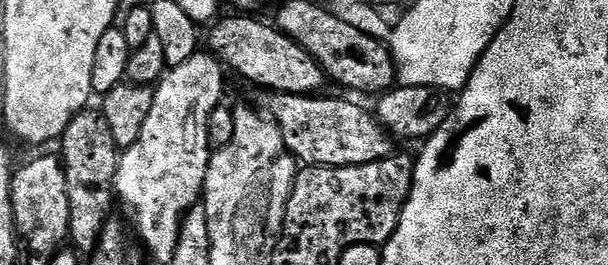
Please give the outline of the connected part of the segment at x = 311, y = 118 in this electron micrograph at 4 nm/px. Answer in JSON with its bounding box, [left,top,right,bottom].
[267,93,394,168]

